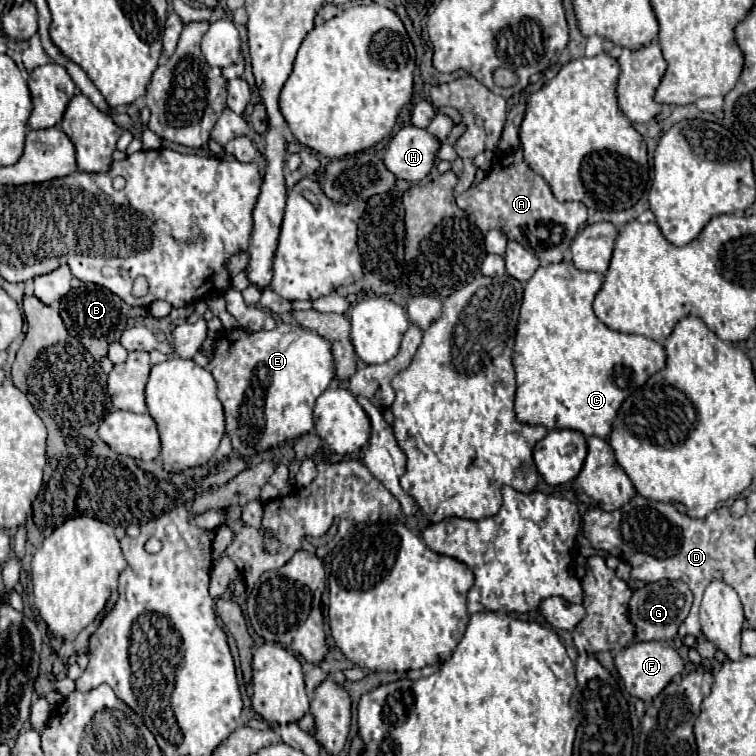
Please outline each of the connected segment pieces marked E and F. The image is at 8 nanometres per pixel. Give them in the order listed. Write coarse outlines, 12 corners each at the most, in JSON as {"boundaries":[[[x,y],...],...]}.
{"boundaries":[[[222,332],[208,370],[242,456],[314,428],[330,340]],[[634,642],[614,658],[626,692],[650,704],[684,672],[662,642]]]}

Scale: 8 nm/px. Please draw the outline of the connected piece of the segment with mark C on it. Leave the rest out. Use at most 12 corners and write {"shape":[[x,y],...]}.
{"shape":[[572,262],[524,288],[516,418],[606,438],[666,366]]}

